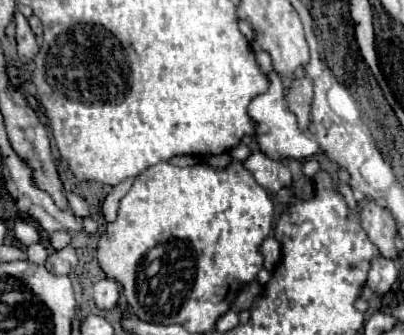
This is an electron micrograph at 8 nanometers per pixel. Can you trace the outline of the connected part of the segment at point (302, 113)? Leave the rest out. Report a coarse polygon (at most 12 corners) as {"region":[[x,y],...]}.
{"region":[[307,75],[289,83],[289,109],[301,131],[311,125],[313,83]]}

